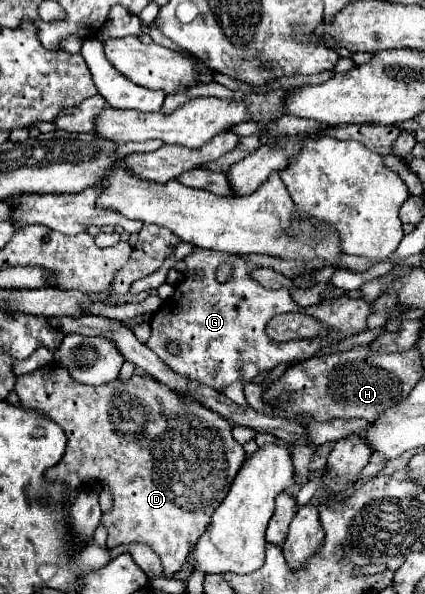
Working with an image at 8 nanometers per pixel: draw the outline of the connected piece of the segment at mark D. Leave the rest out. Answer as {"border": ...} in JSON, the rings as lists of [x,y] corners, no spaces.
{"border":[[[50,365],[20,375],[16,381],[16,393],[22,407],[42,411],[46,417],[58,423],[68,437],[64,457],[46,473],[50,481],[62,481],[70,485],[68,497],[92,481],[104,481],[110,485],[114,507],[102,517],[102,523],[108,527],[108,549],[114,549],[122,543],[140,541],[150,545],[160,555],[166,577],[172,577],[176,571],[180,571],[186,555],[206,531],[214,509],[222,503],[234,477],[246,461],[242,445],[232,437],[232,423],[224,417],[218,417],[218,413],[206,409],[200,403],[178,397],[176,391],[152,379],[150,375],[132,375],[126,383],[114,379],[106,385],[90,387],[70,379],[68,369]]]}

